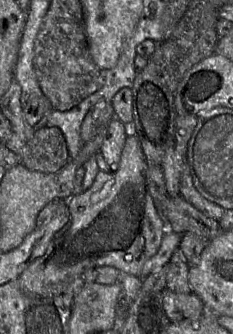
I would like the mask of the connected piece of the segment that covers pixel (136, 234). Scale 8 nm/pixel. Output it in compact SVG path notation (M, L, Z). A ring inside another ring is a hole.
M126 125L127 138L116 171L99 170L92 186L80 194L73 194L67 201L71 214L70 228L60 237L54 238L44 255L37 258L18 278L20 288L29 294L55 296L63 294L68 283L90 268L111 266L121 273L141 276L144 264L157 253L166 233L166 222L158 212L148 189L148 161L142 149L135 125Z

